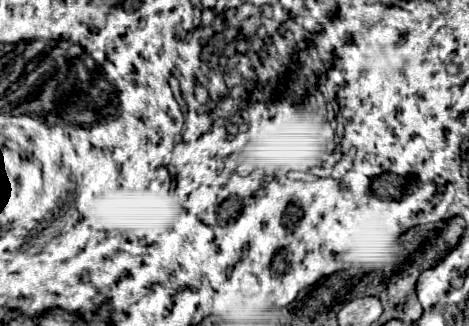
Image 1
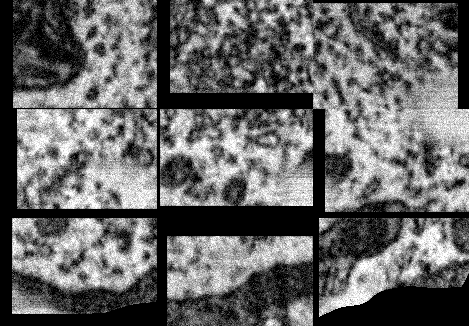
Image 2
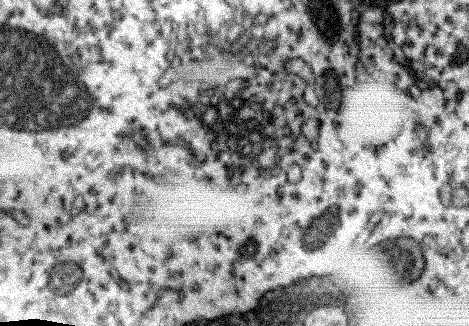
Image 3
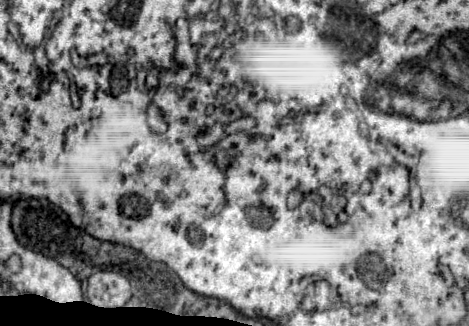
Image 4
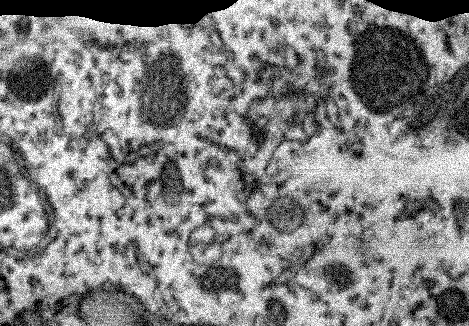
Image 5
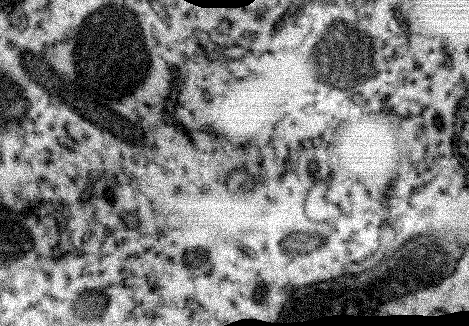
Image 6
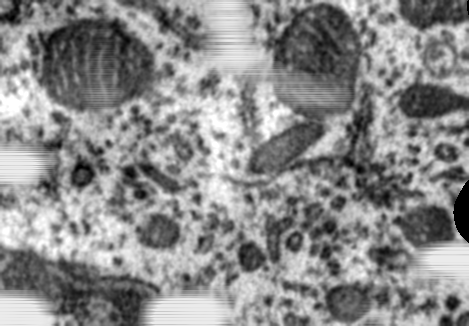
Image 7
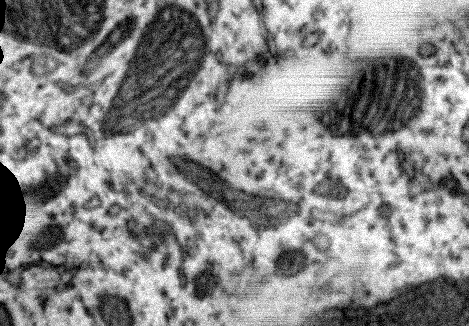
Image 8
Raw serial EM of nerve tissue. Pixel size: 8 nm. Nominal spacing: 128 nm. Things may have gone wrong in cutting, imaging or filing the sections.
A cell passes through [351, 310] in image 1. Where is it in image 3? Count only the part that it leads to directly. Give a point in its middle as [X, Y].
[325, 325]

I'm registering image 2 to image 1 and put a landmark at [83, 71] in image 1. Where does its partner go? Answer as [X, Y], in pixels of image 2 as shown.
[49, 20]

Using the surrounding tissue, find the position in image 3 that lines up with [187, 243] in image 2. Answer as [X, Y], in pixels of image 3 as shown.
[200, 257]

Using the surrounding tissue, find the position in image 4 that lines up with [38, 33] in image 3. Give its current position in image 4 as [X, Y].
[423, 23]

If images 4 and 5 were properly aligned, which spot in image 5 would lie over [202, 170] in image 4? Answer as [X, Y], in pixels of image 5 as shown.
[270, 230]

